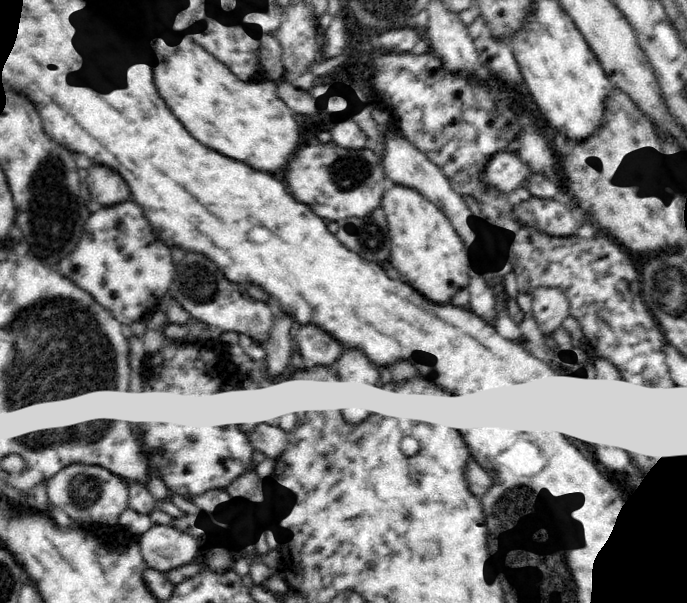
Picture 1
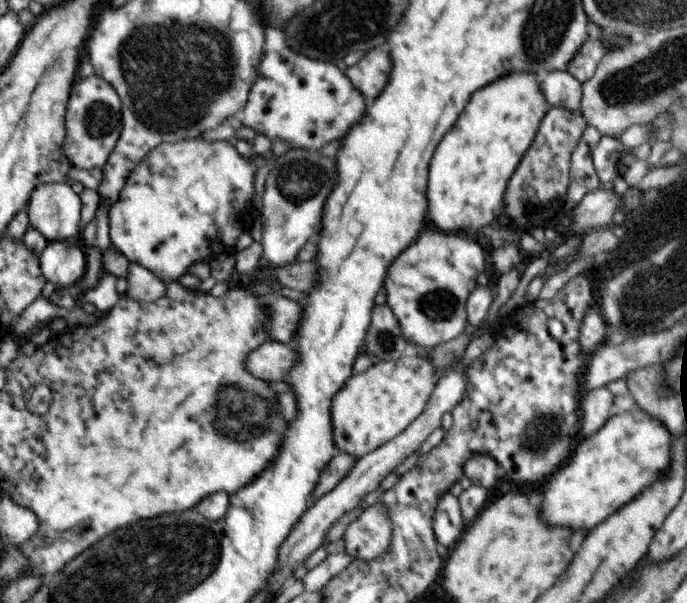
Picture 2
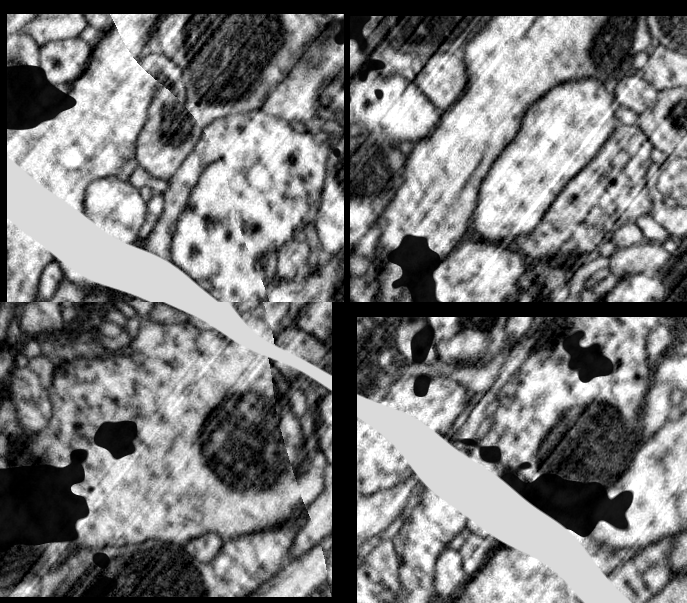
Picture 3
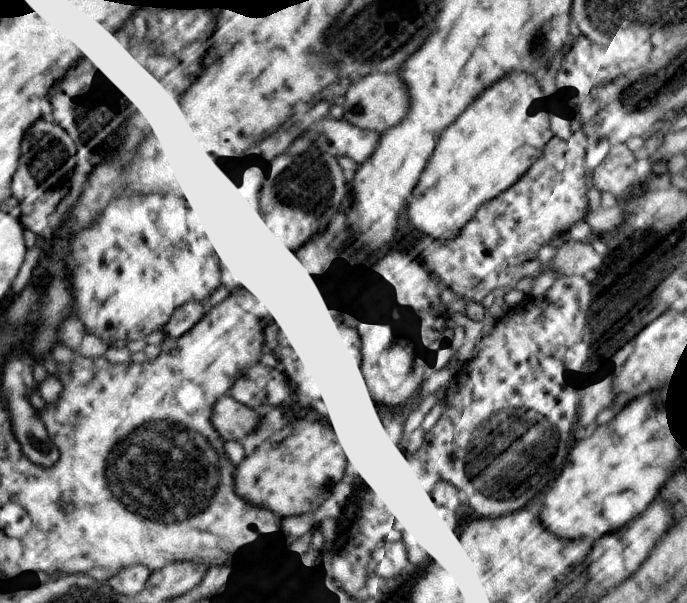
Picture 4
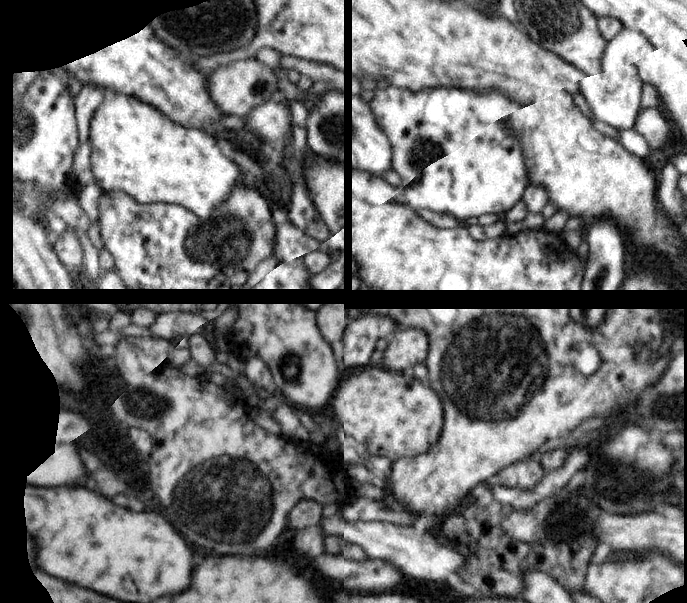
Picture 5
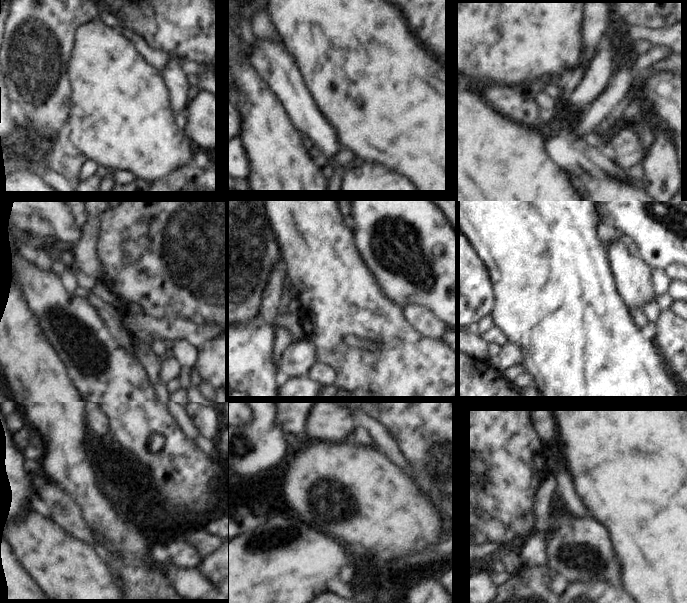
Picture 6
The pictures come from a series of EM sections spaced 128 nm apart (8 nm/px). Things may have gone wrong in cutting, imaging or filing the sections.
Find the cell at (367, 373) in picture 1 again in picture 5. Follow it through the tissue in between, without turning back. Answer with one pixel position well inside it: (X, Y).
(407, 349)

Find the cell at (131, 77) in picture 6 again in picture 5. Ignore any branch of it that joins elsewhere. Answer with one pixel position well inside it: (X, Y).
(154, 161)

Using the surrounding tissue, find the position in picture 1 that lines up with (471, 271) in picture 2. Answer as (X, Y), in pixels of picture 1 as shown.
(324, 138)

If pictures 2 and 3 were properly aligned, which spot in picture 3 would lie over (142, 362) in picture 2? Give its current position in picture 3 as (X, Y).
(151, 381)

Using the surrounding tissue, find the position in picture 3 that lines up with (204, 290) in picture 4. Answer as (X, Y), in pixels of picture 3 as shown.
(315, 232)

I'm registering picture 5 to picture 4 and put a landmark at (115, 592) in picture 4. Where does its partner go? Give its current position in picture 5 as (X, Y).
(579, 456)

